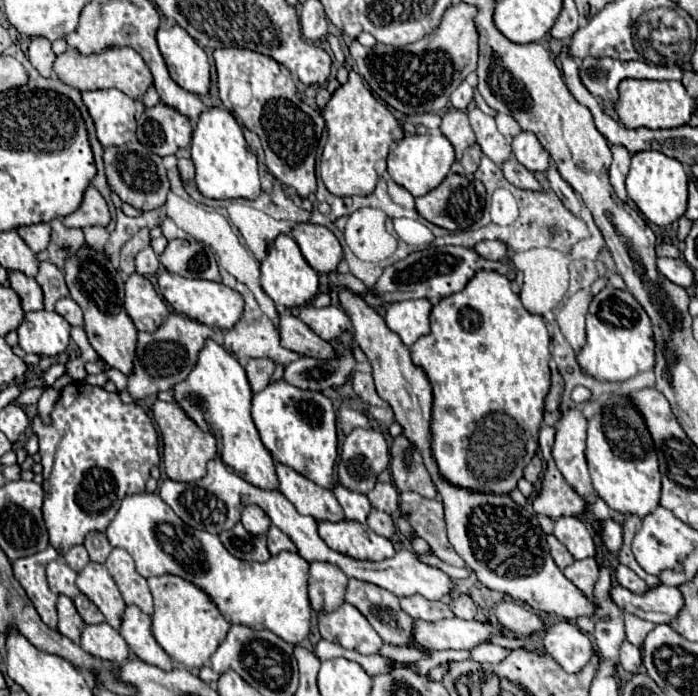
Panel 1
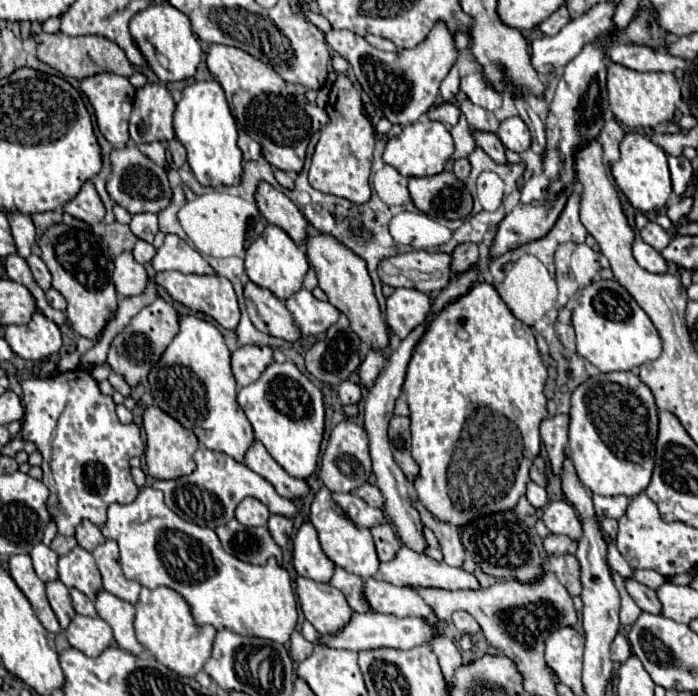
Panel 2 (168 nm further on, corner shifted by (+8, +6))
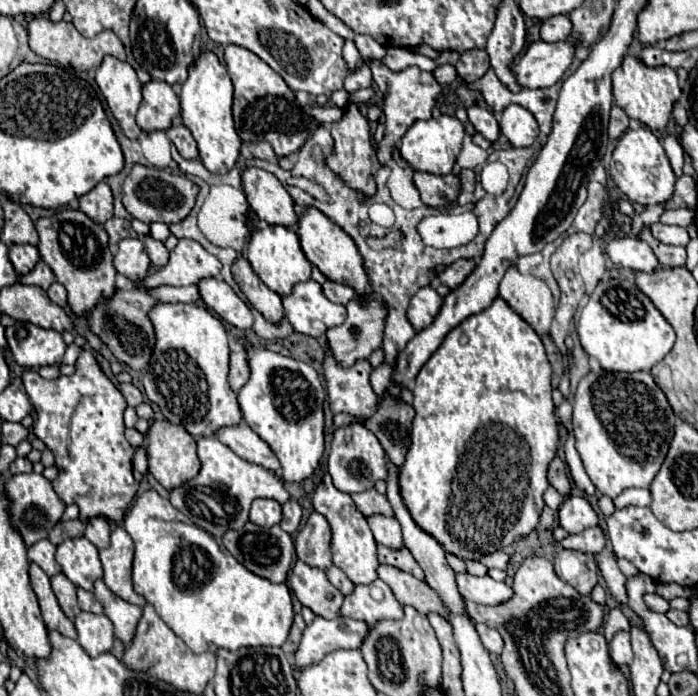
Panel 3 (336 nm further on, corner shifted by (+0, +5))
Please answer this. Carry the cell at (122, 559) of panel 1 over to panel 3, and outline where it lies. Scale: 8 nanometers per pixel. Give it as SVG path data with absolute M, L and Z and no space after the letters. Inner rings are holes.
M115 526L111 532L111 546L105 550L99 550L101 564L105 570L103 582L109 586L111 592L115 592L119 598L145 606L143 596L139 596L133 590L131 582L131 564L133 564L133 540L123 530L123 526Z

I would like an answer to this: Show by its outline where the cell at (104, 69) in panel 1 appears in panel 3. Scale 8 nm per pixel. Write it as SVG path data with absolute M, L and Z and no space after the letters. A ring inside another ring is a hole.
M39 16L29 22L29 46L41 58L45 58L49 62L57 62L61 66L71 66L77 72L87 72L91 68L97 68L101 64L103 56L107 56L107 54L111 54L119 60L125 60L125 48L111 30L103 30L95 38L85 38L75 30L75 26L71 22L61 20L57 24L53 24L47 16Z

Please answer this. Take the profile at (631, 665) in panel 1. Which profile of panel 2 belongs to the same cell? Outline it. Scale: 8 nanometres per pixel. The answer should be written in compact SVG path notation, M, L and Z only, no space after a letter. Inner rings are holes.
M617 633L617 637L615 637L613 643L611 643L611 661L623 663L629 655L631 655L631 647L629 647L627 637L621 635L621 633Z

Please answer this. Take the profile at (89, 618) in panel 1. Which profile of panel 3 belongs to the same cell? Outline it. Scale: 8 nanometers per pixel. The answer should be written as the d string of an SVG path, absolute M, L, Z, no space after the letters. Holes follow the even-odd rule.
M77 588L77 598L79 598L79 606L85 612L93 612L93 614L103 614L103 606L101 602L95 598L93 592L87 592L83 588Z

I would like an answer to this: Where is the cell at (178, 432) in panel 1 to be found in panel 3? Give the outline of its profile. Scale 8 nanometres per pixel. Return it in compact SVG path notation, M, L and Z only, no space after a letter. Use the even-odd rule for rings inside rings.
M155 420L147 432L147 458L149 458L149 472L155 476L155 480L171 490L187 480L195 478L199 472L199 458L197 458L197 442L183 426L175 426L167 420Z

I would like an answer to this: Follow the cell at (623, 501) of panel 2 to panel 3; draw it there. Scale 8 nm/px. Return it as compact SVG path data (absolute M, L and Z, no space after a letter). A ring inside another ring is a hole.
M627 488L623 490L615 500L615 508L623 508L623 506L649 506L651 504L651 494L647 488Z

